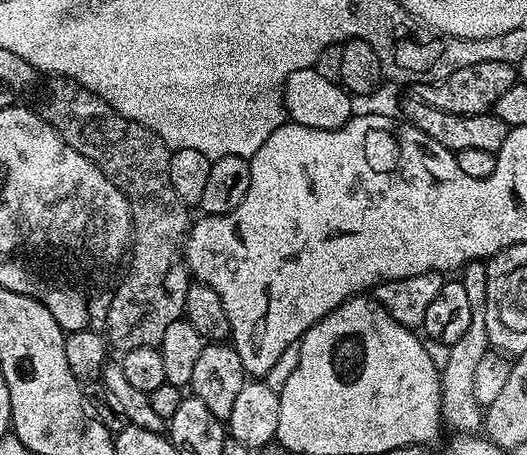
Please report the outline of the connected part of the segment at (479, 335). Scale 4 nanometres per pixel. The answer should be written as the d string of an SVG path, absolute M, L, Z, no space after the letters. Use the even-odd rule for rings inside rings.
M470 262L461 269L460 279L464 291L468 294L468 303L472 306L472 319L468 321L468 330L461 338L450 345L449 361L440 369L442 377L442 415L466 434L474 434L483 427L484 408L476 402L476 370L480 367L480 358L491 351L486 321L486 265L482 262Z

